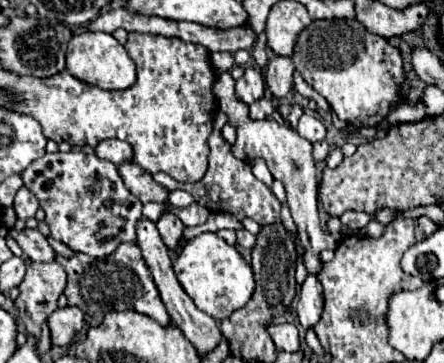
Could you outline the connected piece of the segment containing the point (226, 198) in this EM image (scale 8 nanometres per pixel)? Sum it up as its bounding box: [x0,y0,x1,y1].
[155,132,281,226]

